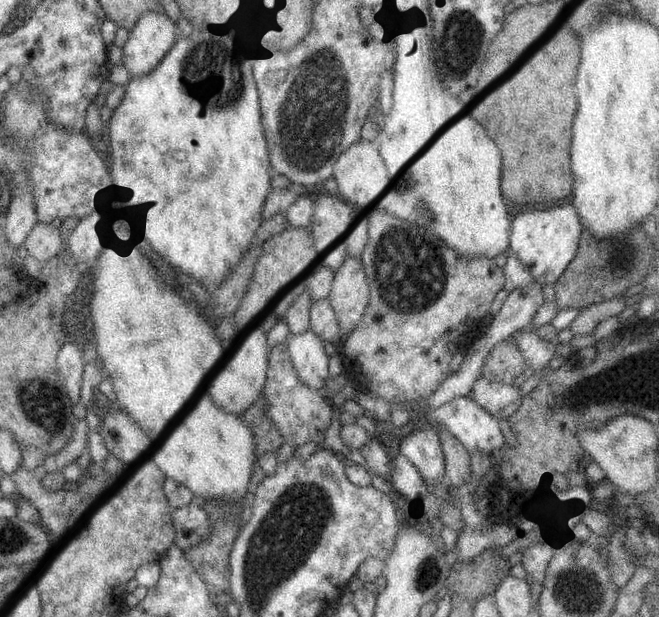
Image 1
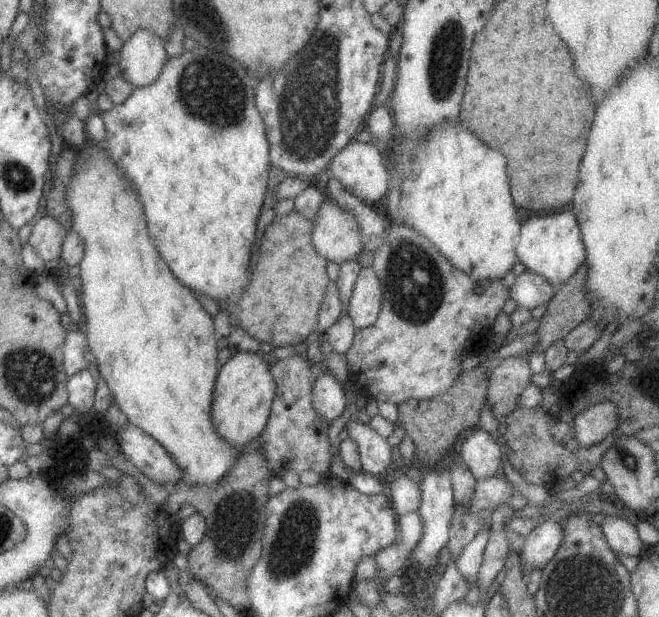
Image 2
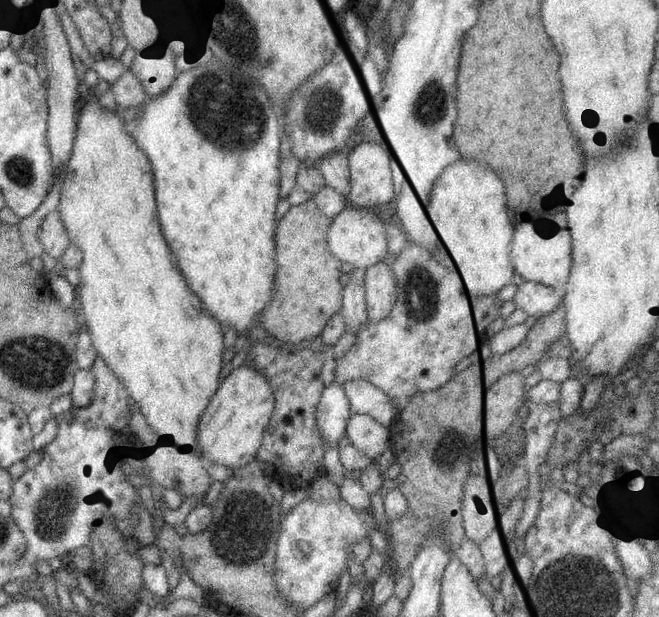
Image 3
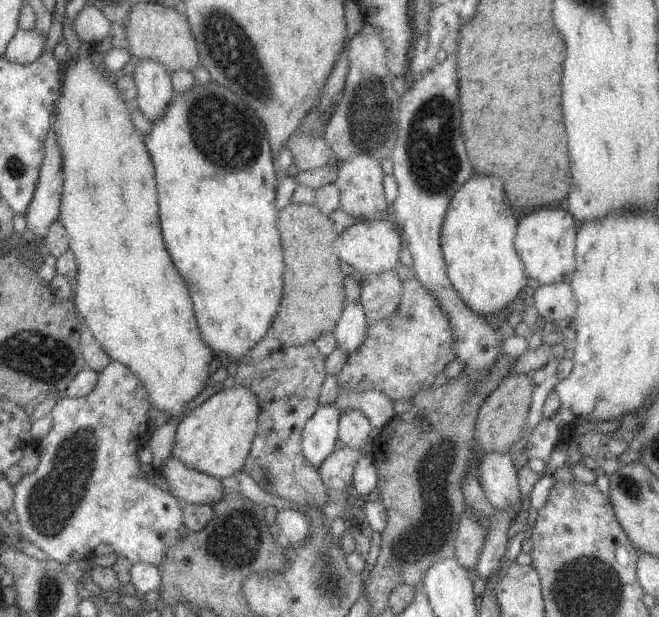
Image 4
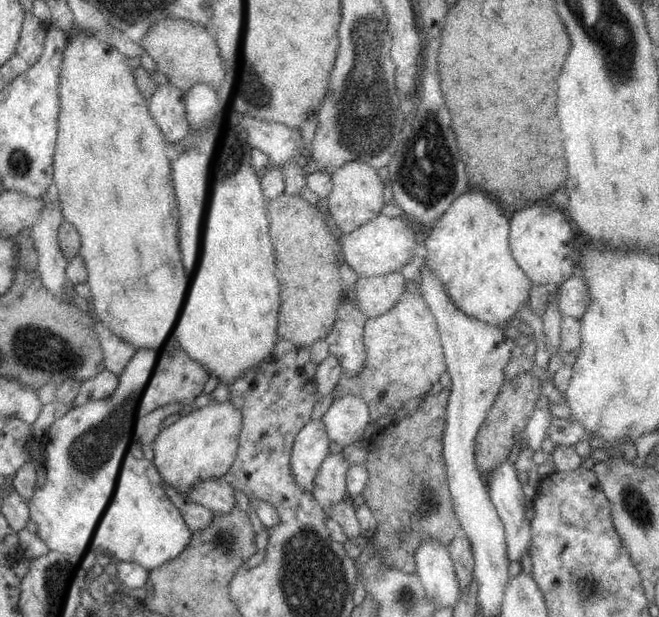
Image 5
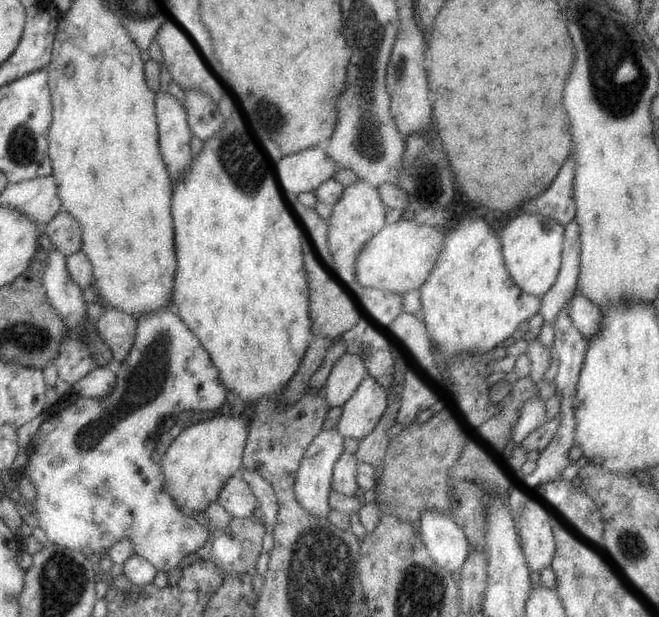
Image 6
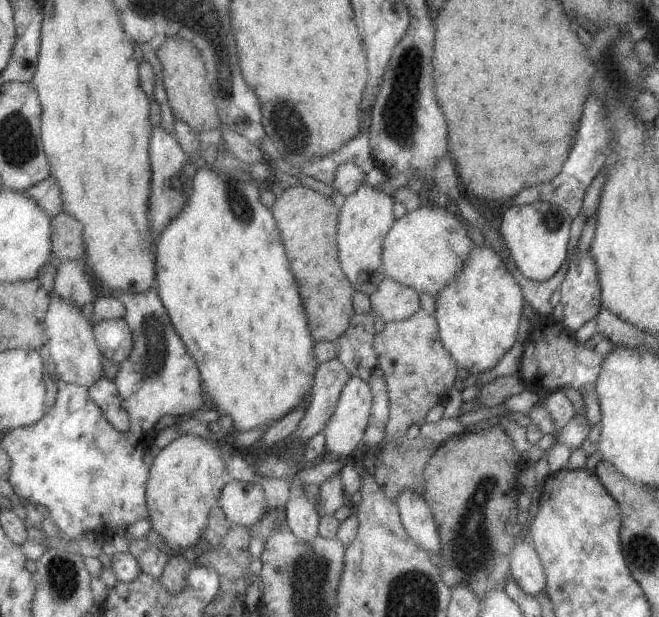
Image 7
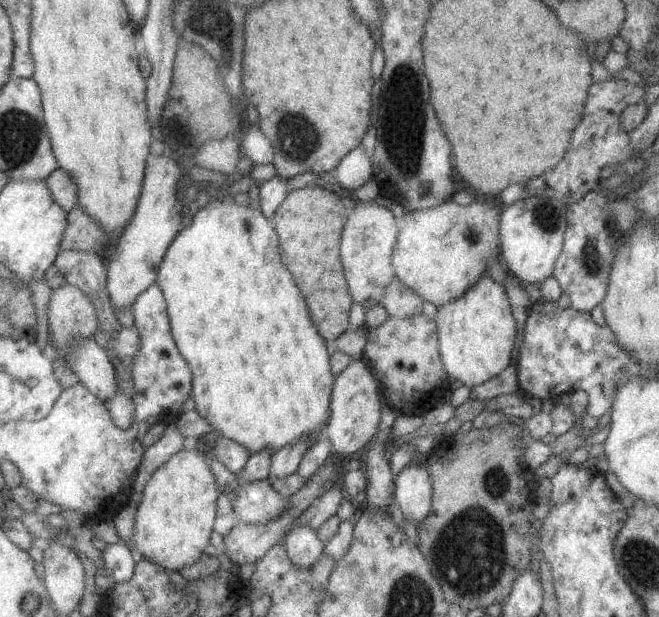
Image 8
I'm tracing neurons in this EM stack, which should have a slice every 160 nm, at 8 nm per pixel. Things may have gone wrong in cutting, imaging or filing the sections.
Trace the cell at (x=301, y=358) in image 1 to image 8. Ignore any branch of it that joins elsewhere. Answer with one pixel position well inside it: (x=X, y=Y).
(x=302, y=544)

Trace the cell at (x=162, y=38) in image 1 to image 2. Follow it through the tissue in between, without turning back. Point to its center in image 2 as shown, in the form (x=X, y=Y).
(x=140, y=60)

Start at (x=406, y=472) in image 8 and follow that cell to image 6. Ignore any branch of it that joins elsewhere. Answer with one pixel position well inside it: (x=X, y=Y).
(x=449, y=549)

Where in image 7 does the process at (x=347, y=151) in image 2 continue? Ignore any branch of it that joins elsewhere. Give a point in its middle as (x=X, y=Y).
(x=365, y=217)

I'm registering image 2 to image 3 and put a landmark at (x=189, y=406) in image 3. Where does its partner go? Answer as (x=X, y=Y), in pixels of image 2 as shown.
(x=185, y=407)

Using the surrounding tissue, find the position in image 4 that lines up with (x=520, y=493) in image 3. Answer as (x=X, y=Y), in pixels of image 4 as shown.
(x=530, y=490)

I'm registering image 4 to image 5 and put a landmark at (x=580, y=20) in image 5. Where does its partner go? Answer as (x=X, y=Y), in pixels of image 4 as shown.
(x=583, y=21)

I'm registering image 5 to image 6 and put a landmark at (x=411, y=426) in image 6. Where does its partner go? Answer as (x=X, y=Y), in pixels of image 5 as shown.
(x=390, y=436)

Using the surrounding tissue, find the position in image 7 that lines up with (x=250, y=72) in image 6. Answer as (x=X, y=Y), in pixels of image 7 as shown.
(x=261, y=64)

